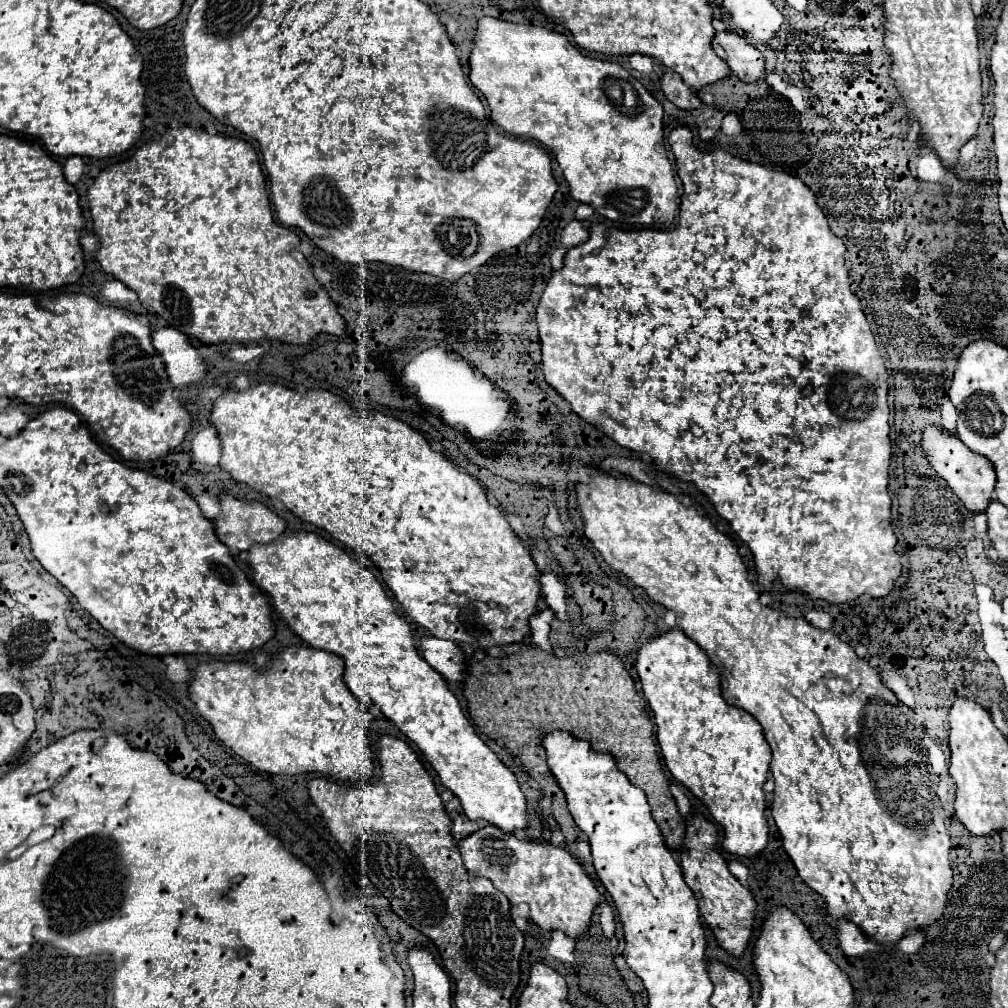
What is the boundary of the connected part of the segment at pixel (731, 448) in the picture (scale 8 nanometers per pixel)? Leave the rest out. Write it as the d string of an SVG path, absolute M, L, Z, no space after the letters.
M676 127L670 135L670 149L674 153L674 161L676 161L676 169L678 169L678 177L682 179L683 195L680 198L679 207L679 222L674 229L642 229L642 231L620 231L616 227L606 227L604 223L594 223L590 227L590 239L574 249L570 249L564 257L564 267L560 271L554 271L546 291L540 299L540 305L536 309L536 323L540 329L540 345L542 345L542 373L548 385L552 385L570 405L572 411L584 419L586 423L594 425L596 429L600 429L606 437L610 437L612 441L616 441L618 445L638 451L638 453L648 453L656 465L658 471L664 471L680 481L692 483L700 493L704 493L710 503L714 505L716 513L726 519L730 523L730 527L734 529L734 533L750 547L750 551L754 553L754 561L756 561L756 571L758 571L758 583L760 585L768 585L774 581L780 581L788 591L802 591L806 593L810 599L822 599L834 605L840 603L852 603L862 595L868 595L872 599L880 599L886 597L892 589L894 589L894 581L900 577L902 573L902 563L898 553L894 551L896 547L896 535L890 523L890 495L888 495L888 467L890 467L890 457L892 457L892 449L890 449L890 437L888 437L888 419L890 419L890 407L888 407L888 371L886 365L878 353L878 347L874 345L874 335L870 331L870 325L866 321L866 315L862 313L860 301L858 297L850 291L850 277L848 277L848 269L844 265L844 251L846 245L840 237L836 237L826 221L824 211L818 207L816 203L816 195L798 179L792 177L788 173L782 171L774 171L756 163L748 163L742 161L722 149L714 151L714 153L700 153L696 147L692 147L690 143L690 131L686 131L684 127Z

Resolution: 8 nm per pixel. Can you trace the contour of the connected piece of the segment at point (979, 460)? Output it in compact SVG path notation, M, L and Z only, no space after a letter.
M928 427L924 431L922 449L924 449L928 461L932 461L932 469L948 481L948 485L954 489L956 497L964 503L964 507L968 511L972 511L972 513L986 511L986 507L992 503L992 491L994 491L994 483L996 483L996 473L994 473L990 461L984 461L984 457L976 457L976 453L972 453L962 441L958 441L958 437L950 435L948 431L942 431L938 427Z

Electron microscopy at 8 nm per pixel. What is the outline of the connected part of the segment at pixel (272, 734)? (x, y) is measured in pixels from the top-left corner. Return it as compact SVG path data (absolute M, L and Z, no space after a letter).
M312 647L284 649L272 661L268 671L256 671L248 663L202 663L194 671L190 699L196 703L200 715L210 721L216 737L260 771L272 775L322 773L340 781L360 783L374 775L374 759L368 739L368 729L374 719L358 697L344 685L342 667L342 657Z

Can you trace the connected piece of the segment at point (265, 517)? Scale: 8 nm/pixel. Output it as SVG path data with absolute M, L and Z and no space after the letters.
M224 493L220 497L220 505L222 505L222 517L218 521L214 521L214 529L216 529L218 539L230 549L248 551L256 543L264 543L266 545L266 543L276 541L286 531L286 521L280 519L274 511L270 511L268 507L264 507L258 501L234 499L232 495Z

